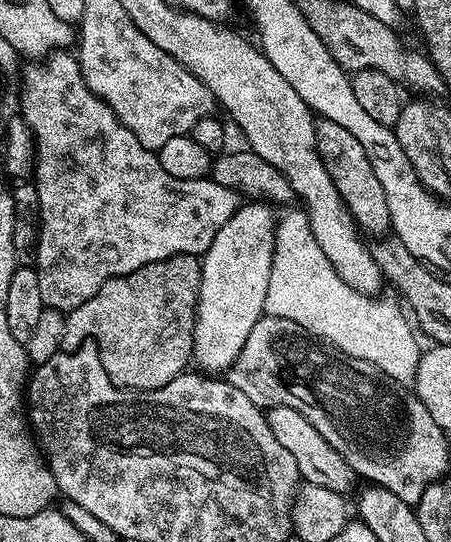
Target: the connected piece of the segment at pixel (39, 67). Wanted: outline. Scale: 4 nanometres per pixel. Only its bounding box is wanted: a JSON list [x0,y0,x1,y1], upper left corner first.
[18,49,241,313]

